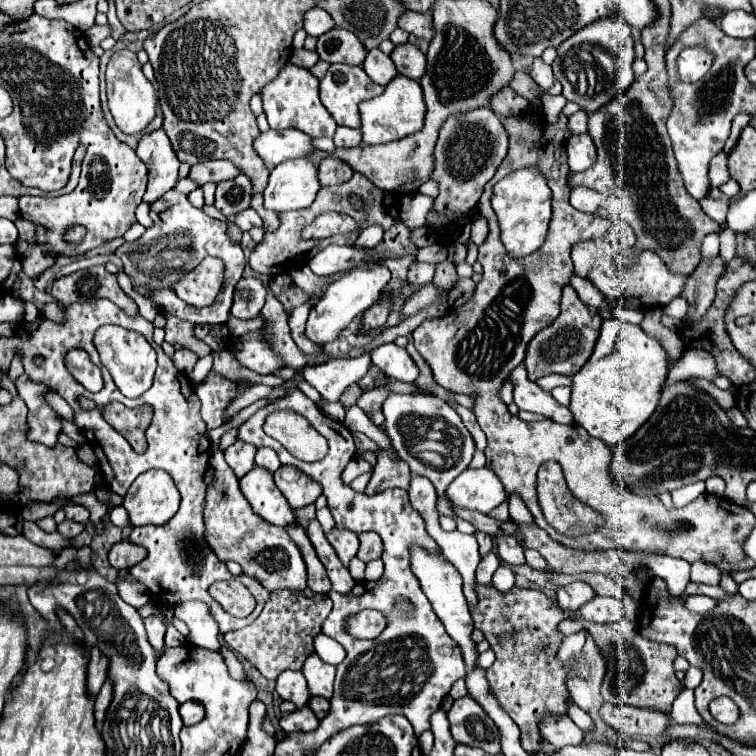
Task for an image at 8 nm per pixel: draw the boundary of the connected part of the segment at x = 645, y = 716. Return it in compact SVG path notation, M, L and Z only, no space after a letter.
M605 703L599 711L601 719L629 737L661 737L671 725L669 713L647 707Z

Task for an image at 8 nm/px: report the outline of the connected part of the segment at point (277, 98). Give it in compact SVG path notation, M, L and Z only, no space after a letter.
M287 63L275 81L267 83L263 89L263 111L267 115L267 121L273 129L301 129L311 137L333 137L337 123L331 119L329 111L323 107L319 99L319 79L311 75L311 71L297 67L293 63Z

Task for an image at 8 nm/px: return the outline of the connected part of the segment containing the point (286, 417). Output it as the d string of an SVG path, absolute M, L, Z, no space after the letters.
M291 410L273 411L267 415L263 431L277 439L297 459L311 463L327 455L326 439L304 417Z

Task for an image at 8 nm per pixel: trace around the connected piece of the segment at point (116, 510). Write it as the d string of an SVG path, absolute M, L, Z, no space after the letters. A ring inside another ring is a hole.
M121 505L119 507L111 507L109 515L111 515L111 523L117 525L117 527L121 527L121 529L125 529L125 527L131 525L129 519L127 519L127 511Z

